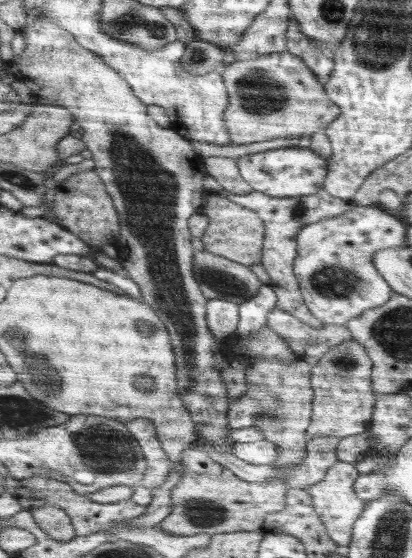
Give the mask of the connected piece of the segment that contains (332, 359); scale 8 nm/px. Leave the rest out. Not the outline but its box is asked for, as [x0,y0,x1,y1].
[306,338,376,441]

